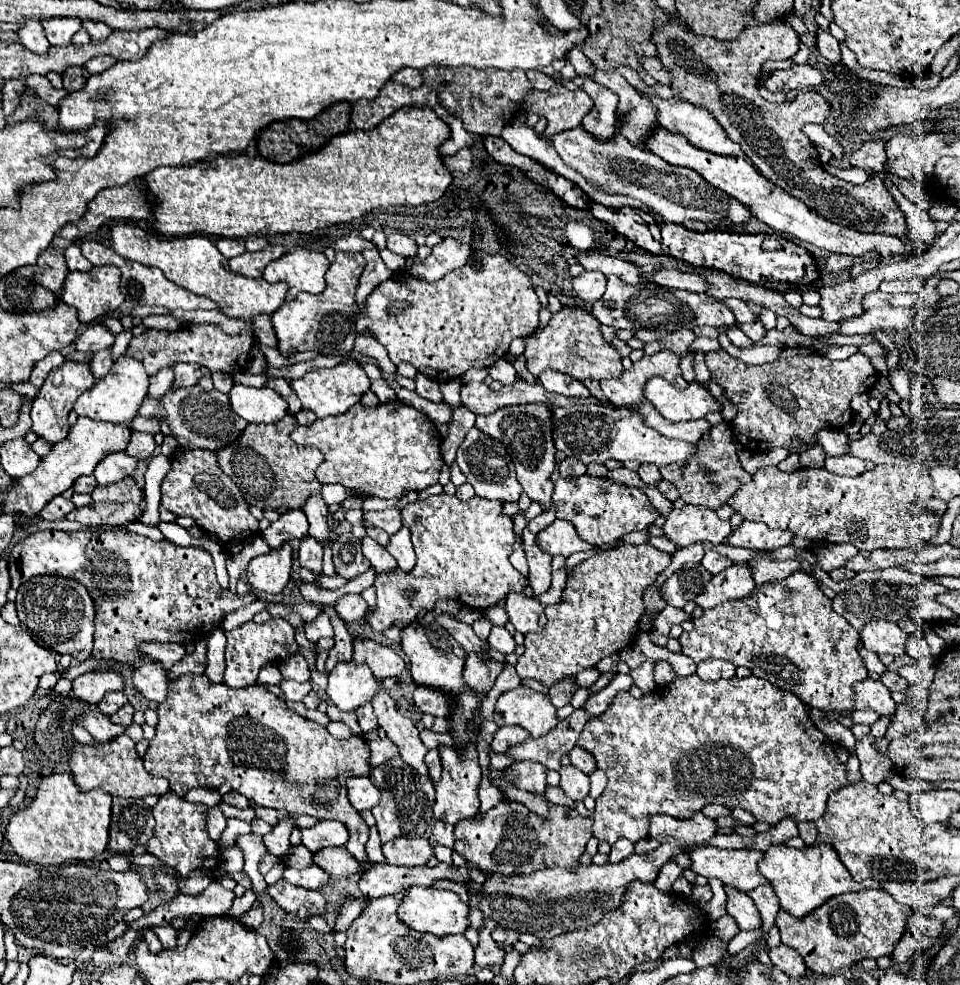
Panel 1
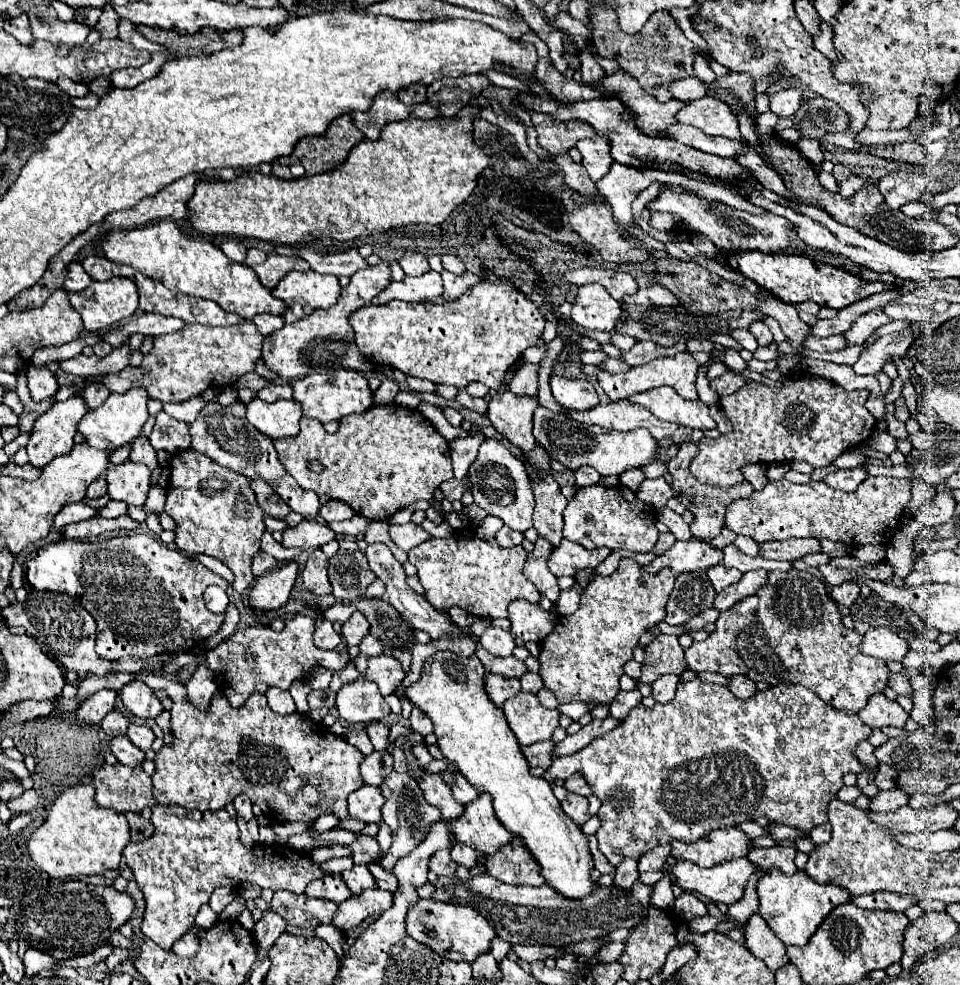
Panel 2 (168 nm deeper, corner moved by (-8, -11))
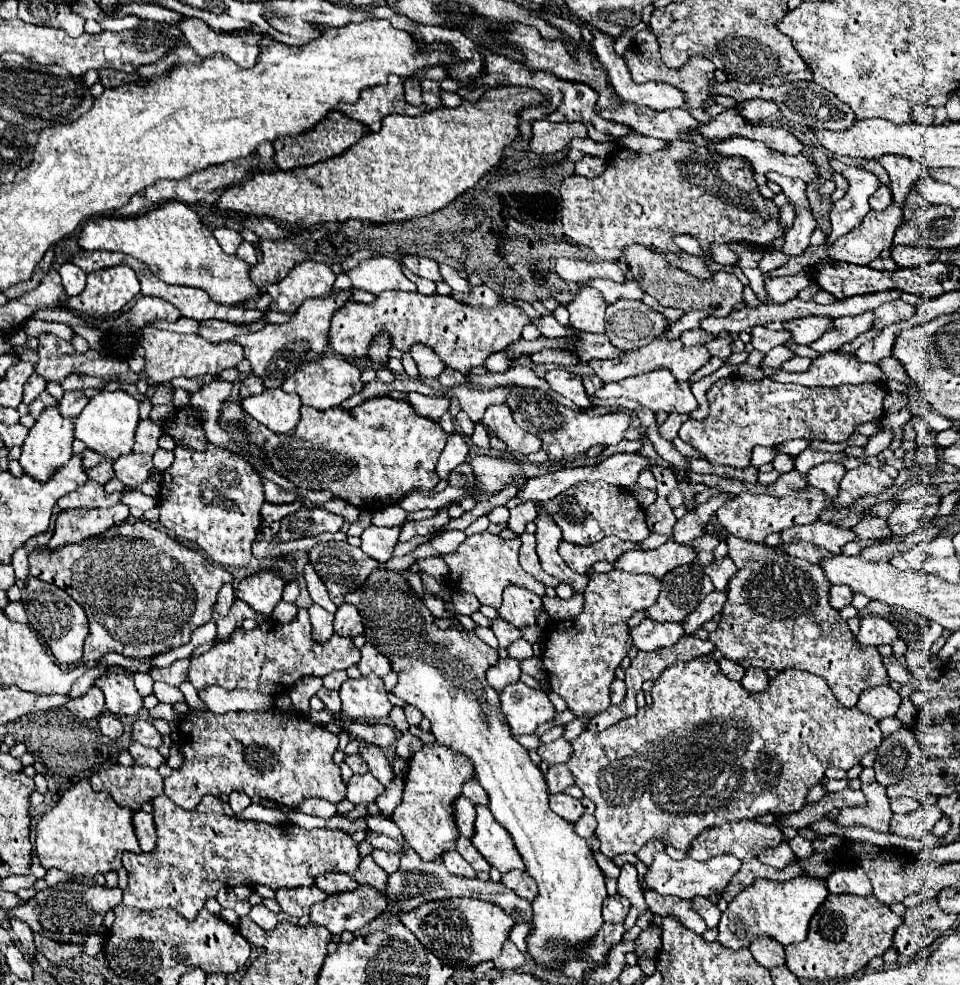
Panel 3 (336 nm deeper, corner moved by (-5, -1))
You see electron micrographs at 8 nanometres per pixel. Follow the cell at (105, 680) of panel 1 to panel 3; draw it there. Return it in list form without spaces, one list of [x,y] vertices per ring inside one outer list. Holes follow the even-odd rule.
[[[92,686],[84,696],[76,698],[76,700],[70,700],[70,702],[66,704],[66,708],[68,708],[74,716],[78,716],[78,718],[82,718],[82,720],[96,718],[96,716],[100,716],[100,714],[104,712],[104,694],[100,692],[98,686]]]

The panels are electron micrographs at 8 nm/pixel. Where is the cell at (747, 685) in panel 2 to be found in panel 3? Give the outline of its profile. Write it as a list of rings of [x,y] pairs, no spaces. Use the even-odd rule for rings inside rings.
[[[748,668],[740,680],[744,690],[748,692],[762,692],[768,686],[768,676],[760,668]]]

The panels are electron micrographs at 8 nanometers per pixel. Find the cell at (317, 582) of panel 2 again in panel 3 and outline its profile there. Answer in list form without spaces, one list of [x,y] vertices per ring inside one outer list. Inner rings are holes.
[[[310,562],[304,564],[304,580],[306,580],[306,588],[308,588],[308,592],[310,592],[310,598],[312,598],[318,606],[322,606],[322,608],[326,608],[328,612],[334,614],[334,612],[336,612],[336,604],[330,600],[324,582],[320,580],[320,576],[316,574],[316,570],[312,568]]]

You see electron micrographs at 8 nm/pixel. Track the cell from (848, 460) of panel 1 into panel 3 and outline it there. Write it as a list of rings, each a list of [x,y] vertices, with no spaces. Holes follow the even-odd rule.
[[[836,462],[818,464],[808,472],[808,484],[824,490],[826,494],[836,494],[844,474],[846,474],[846,468],[842,464],[836,464]]]

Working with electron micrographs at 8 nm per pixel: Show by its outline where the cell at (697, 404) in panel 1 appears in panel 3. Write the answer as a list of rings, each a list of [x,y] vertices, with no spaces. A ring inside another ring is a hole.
[[[654,370],[648,374],[640,374],[640,376],[632,376],[632,378],[624,378],[620,382],[614,384],[604,384],[604,388],[600,392],[596,392],[598,398],[630,398],[646,408],[650,408],[652,412],[680,412],[680,414],[688,414],[692,410],[698,408],[698,402],[690,390],[688,382],[676,382],[674,376],[670,374],[670,370]]]

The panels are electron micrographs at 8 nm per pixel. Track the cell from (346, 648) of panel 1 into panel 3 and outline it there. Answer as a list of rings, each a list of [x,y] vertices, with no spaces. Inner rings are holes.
[[[336,670],[336,672],[332,672],[332,674],[326,674],[322,680],[324,680],[324,686],[326,686],[326,688],[338,690],[340,684],[342,684],[346,678],[348,678],[346,670]]]

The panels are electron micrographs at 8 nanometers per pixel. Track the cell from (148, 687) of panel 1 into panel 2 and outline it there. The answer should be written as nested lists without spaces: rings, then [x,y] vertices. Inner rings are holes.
[[[141,680],[125,684],[119,690],[119,696],[121,696],[121,702],[127,708],[127,712],[131,712],[133,716],[143,718],[143,720],[151,720],[151,718],[159,716],[163,710],[163,706],[157,700],[157,696],[153,694],[153,690],[147,684],[143,684]]]

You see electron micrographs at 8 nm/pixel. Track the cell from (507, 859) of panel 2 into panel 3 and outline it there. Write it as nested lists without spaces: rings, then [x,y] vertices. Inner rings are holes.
[[[512,870],[508,874],[502,874],[502,880],[508,888],[512,888],[518,896],[526,898],[526,900],[534,900],[536,898],[536,882],[532,882],[532,876],[528,874],[528,870],[520,872],[520,870]]]

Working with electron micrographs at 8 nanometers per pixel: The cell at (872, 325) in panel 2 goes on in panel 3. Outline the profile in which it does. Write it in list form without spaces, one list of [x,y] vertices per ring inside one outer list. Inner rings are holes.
[[[864,312],[860,316],[842,316],[842,318],[836,318],[832,330],[828,330],[822,338],[812,342],[810,348],[820,352],[820,354],[834,352],[840,346],[844,346],[846,342],[852,342],[860,334],[868,332],[872,328],[872,324],[874,324],[872,318],[874,318],[872,312]]]

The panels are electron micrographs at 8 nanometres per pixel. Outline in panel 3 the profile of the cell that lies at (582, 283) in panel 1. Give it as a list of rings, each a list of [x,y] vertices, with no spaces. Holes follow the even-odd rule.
[[[580,284],[574,300],[566,306],[570,312],[570,326],[584,332],[604,332],[608,322],[606,306],[604,296],[596,288]]]

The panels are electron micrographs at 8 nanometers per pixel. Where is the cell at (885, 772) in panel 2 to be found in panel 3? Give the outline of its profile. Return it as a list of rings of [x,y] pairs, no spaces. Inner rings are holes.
[[[880,782],[872,784],[862,784],[862,792],[866,794],[868,804],[862,808],[846,808],[840,810],[836,816],[834,824],[836,826],[852,826],[852,824],[862,824],[874,832],[890,834],[890,818],[892,811],[890,801],[886,796],[886,788]]]

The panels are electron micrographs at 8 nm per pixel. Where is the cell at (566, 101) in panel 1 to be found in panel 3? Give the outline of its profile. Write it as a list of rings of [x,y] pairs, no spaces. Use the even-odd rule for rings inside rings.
[[[534,120],[532,122],[532,140],[530,148],[536,154],[552,154],[570,144],[572,138],[586,138],[586,126],[580,122],[546,122]]]

